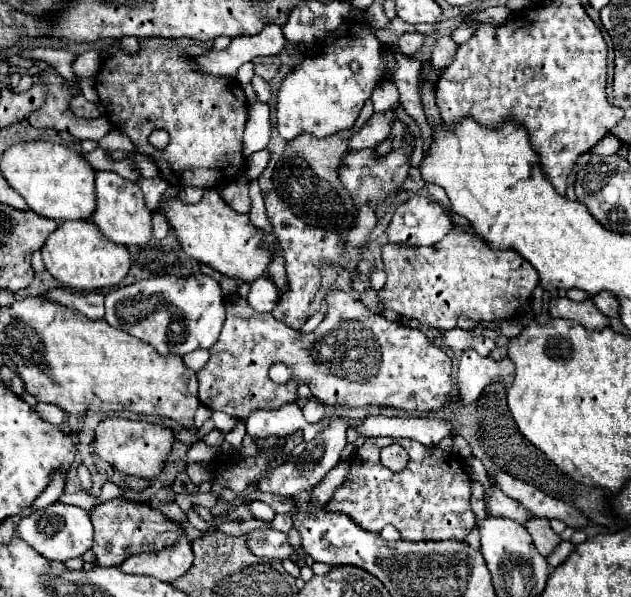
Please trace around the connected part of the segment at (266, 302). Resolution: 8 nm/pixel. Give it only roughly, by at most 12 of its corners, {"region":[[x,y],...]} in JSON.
{"region":[[272,280],[252,282],[248,304],[272,312],[278,290]]}

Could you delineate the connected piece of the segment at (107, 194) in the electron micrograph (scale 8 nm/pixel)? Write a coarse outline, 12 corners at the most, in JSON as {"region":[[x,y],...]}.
{"region":[[96,172],[92,222],[112,242],[142,246],[152,212],[142,190]]}

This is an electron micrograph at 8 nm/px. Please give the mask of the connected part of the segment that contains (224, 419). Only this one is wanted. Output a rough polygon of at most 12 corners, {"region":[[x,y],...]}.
{"region":[[214,412],[216,428],[222,434],[234,430],[236,420],[224,414],[224,412]]}

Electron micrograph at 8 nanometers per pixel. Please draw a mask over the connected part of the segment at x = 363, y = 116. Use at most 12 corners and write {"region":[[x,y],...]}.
{"region":[[350,130],[288,142],[272,182],[306,224],[346,232],[358,208],[338,178]]}

